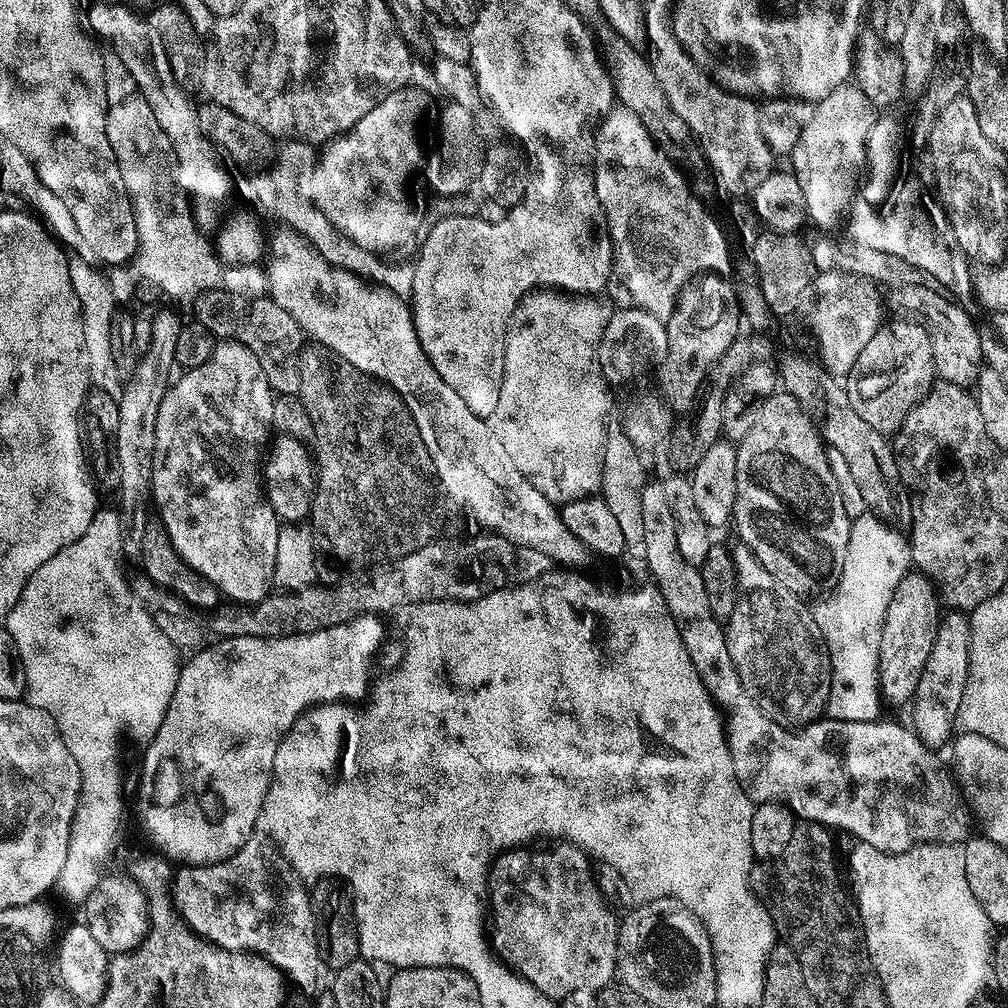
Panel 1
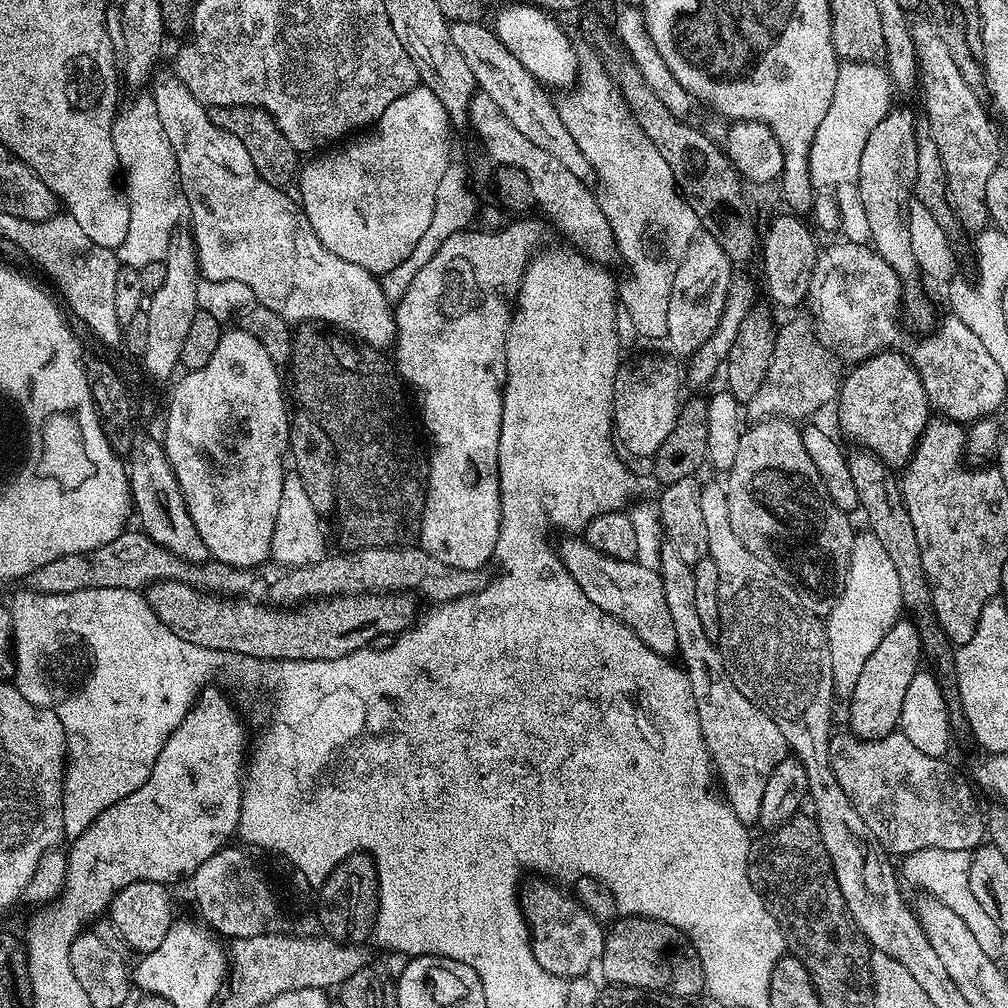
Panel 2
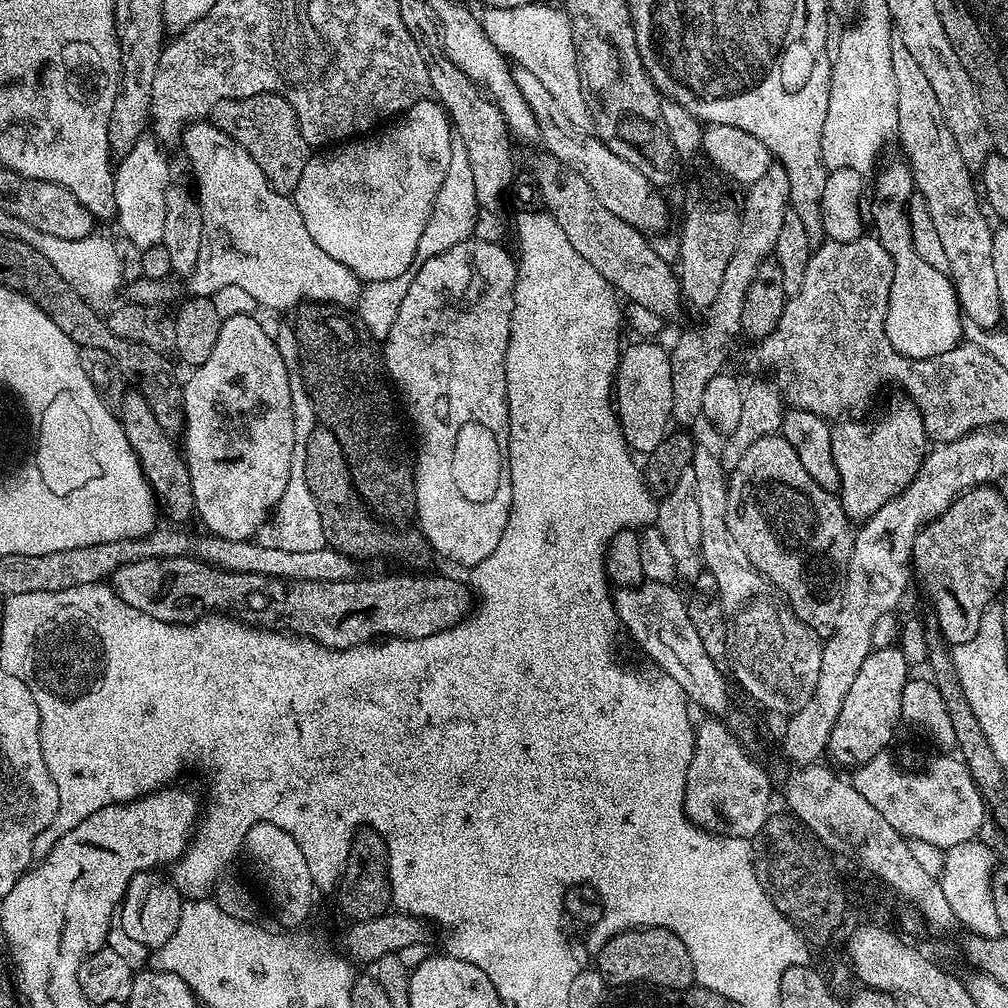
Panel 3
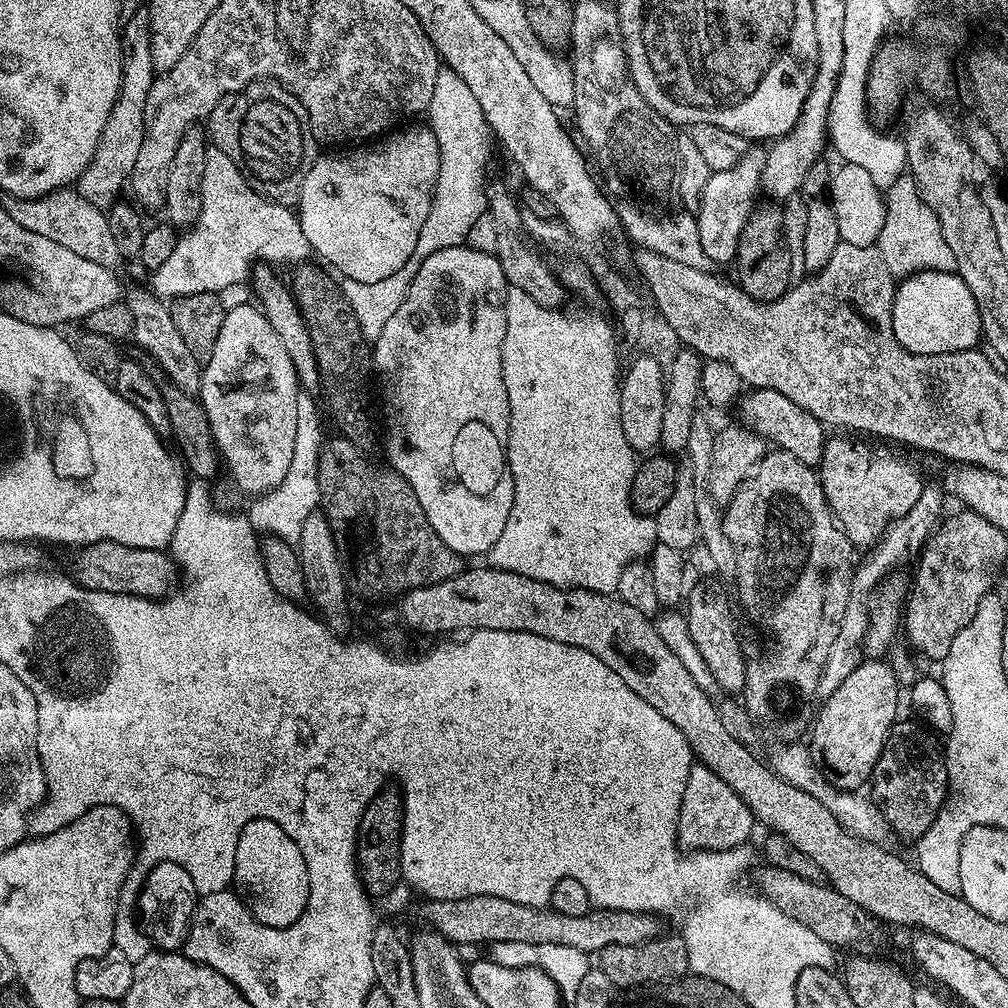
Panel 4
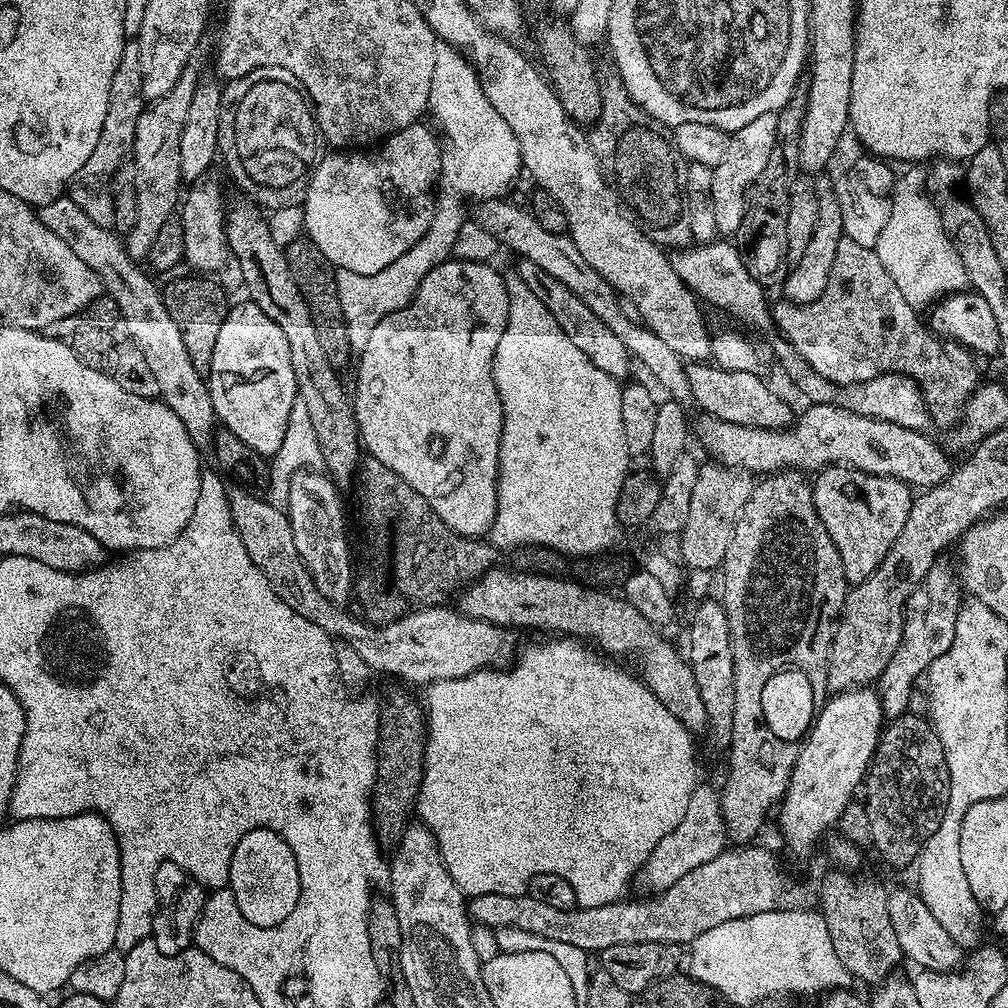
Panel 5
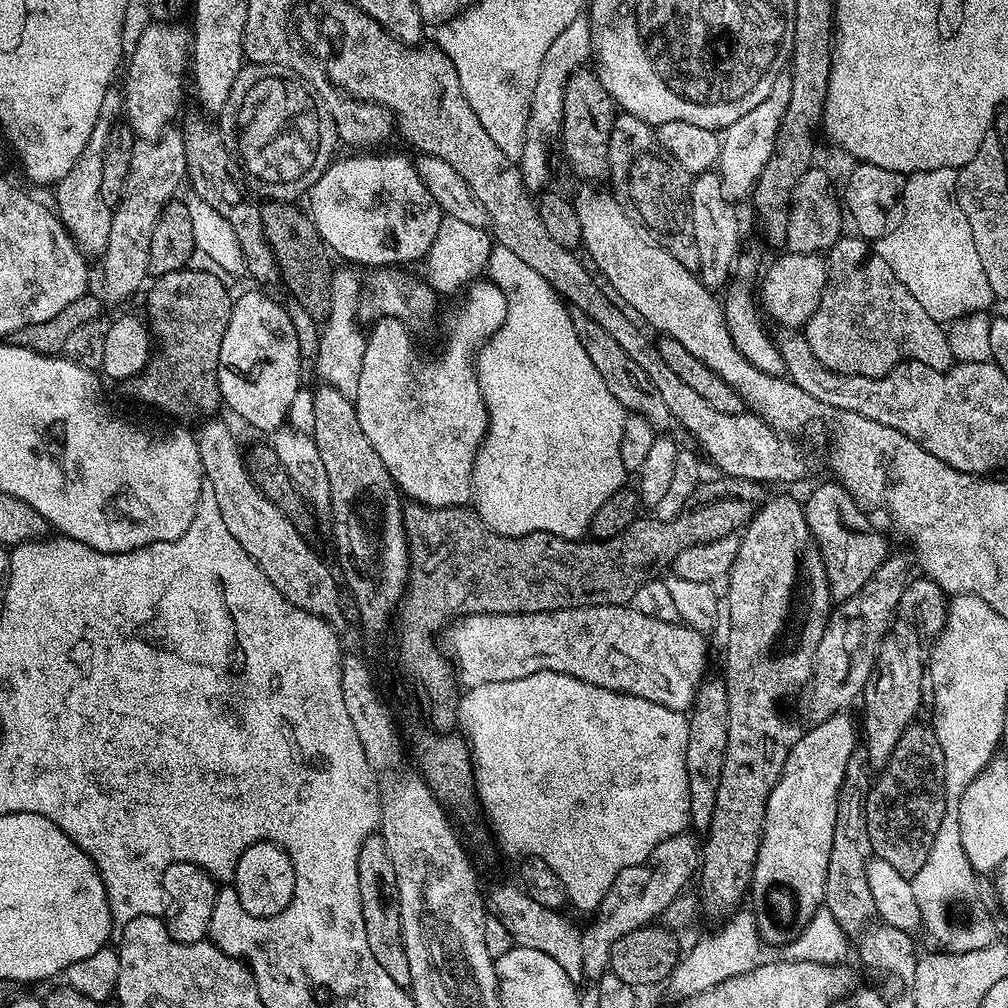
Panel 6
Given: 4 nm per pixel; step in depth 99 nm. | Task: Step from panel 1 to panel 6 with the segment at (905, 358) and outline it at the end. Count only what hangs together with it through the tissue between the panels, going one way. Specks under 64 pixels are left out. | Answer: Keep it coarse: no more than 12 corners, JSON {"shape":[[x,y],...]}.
{"shape":[[839,482],[803,505],[833,601],[858,594],[890,549]]}

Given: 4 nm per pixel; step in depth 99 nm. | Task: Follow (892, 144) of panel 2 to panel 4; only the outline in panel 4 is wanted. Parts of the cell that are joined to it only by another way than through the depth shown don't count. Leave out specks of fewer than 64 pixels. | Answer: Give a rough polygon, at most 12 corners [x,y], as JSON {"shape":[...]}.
{"shape":[[953,271],[901,279],[892,329],[914,356],[982,338],[974,294]]}

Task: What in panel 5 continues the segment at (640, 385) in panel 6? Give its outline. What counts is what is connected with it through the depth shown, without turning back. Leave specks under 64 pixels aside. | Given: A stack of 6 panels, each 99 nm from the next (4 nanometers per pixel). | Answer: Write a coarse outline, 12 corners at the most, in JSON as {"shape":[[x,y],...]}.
{"shape":[[539,270],[533,294],[562,334],[618,381],[626,346],[578,298]]}

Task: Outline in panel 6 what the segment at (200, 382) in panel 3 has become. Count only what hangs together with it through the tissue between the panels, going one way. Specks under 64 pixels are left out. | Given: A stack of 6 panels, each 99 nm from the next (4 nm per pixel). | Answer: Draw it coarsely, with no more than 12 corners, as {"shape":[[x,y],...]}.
{"shape":[[267,291],[232,305],[218,386],[252,428],[288,418],[296,328]]}

